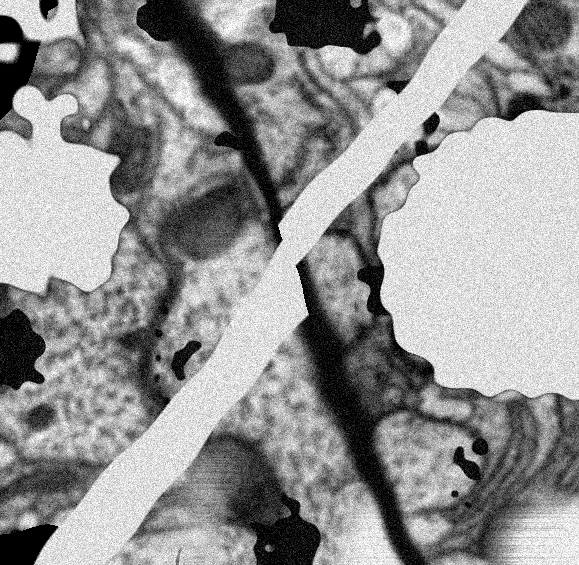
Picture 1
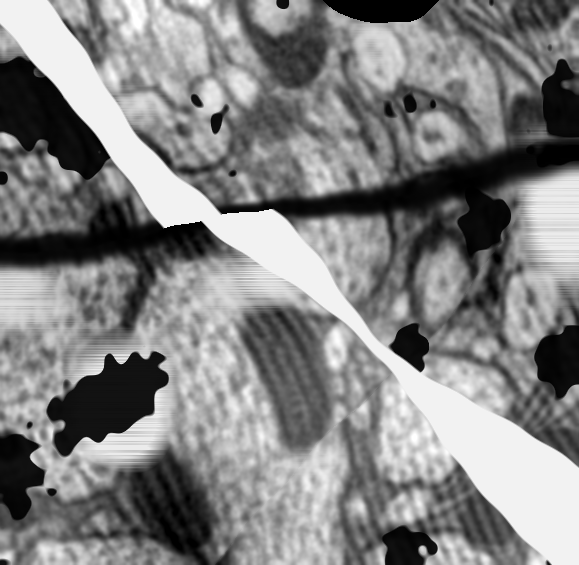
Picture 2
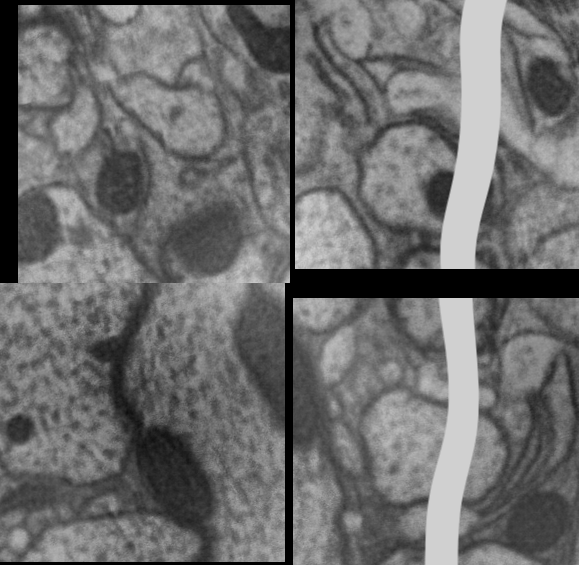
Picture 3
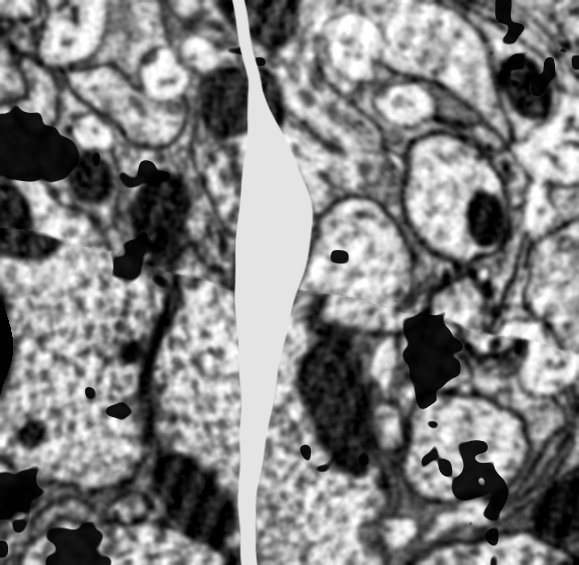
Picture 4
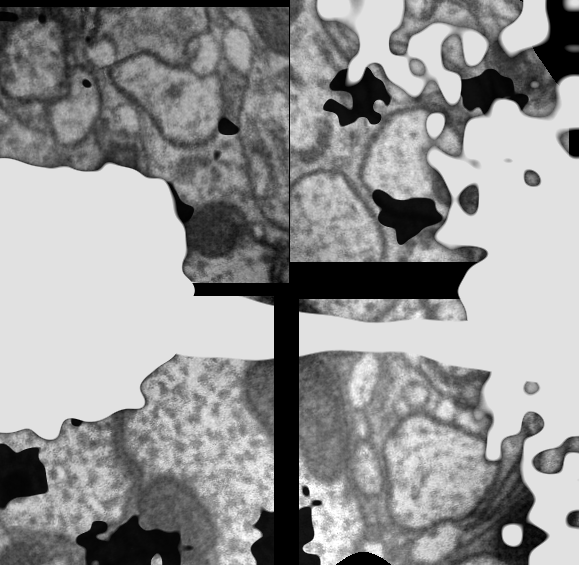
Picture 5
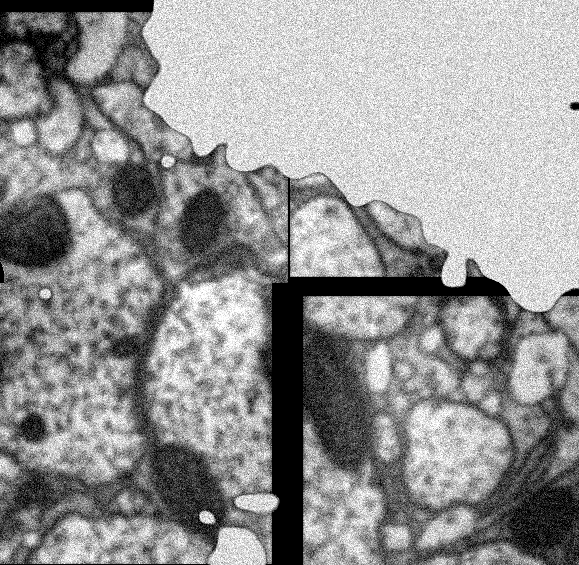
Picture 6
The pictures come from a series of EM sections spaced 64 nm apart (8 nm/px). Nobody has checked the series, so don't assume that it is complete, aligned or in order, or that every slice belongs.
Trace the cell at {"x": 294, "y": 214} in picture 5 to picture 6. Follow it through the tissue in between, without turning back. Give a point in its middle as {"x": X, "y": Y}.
{"x": 328, "y": 270}

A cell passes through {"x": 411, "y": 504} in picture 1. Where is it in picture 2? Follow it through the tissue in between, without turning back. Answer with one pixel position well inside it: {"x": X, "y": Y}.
{"x": 420, "y": 428}

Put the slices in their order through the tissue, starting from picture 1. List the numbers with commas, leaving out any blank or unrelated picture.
1, 3, 5, 2, 6, 4

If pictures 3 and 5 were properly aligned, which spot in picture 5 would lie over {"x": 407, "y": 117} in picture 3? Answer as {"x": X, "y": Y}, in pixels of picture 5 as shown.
{"x": 411, "y": 104}

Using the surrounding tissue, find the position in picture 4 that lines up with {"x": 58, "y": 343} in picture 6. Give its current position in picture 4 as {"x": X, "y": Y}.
{"x": 68, "y": 350}

